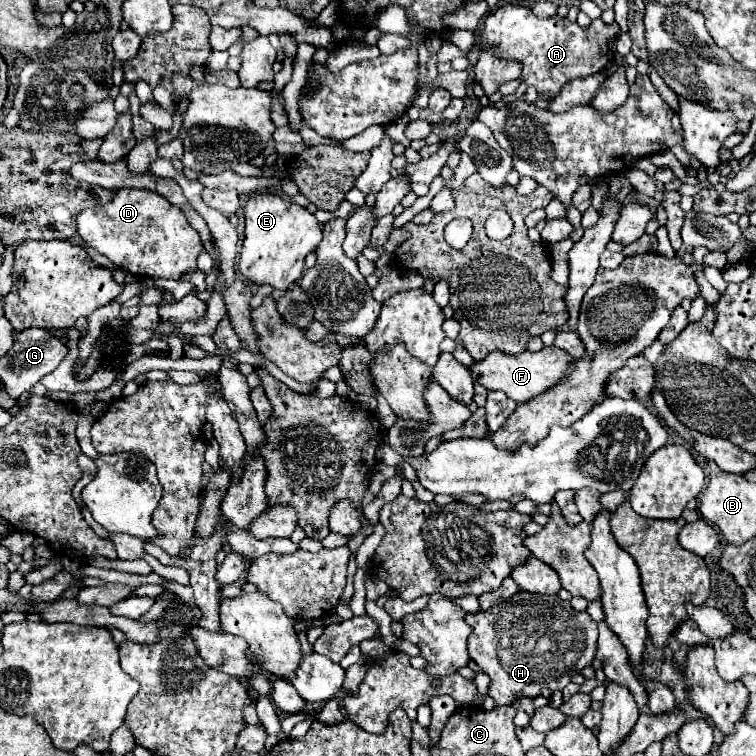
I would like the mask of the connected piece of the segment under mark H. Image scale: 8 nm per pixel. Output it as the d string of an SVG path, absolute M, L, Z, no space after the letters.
M518 592L496 608L468 614L466 622L472 626L470 658L490 676L490 696L496 704L512 704L518 696L534 698L544 688L562 690L596 656L598 624L558 596Z

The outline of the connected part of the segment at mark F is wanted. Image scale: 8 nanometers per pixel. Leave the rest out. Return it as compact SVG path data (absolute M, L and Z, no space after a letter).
M552 346L552 348L542 348L538 352L524 350L522 354L516 354L516 356L510 356L504 352L490 352L482 362L476 362L470 370L472 370L474 380L478 384L482 384L484 388L502 390L502 392L506 392L508 398L522 404L522 402L528 402L528 400L544 394L546 390L554 388L564 376L568 376L568 372L572 372L574 364L576 364L576 358L568 356L568 352Z

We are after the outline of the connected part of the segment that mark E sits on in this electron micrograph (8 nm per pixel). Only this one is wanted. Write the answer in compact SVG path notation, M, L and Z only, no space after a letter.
M282 194L252 196L244 208L246 238L242 242L238 272L252 284L268 284L286 290L304 272L304 258L314 252L322 240L322 230L312 212L290 202Z

